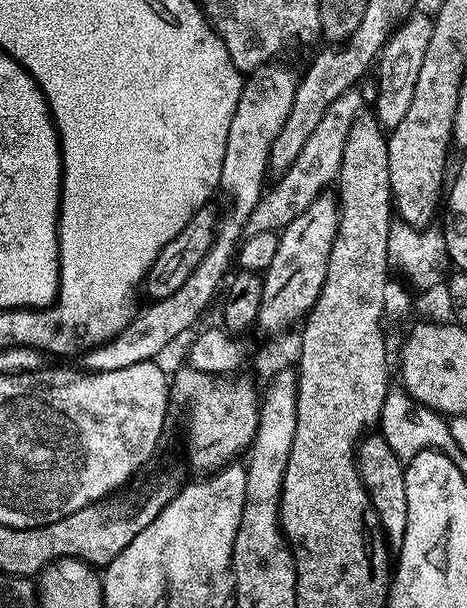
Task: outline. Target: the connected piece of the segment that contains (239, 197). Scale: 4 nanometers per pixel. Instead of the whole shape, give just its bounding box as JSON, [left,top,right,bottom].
[82,63,296,373]

